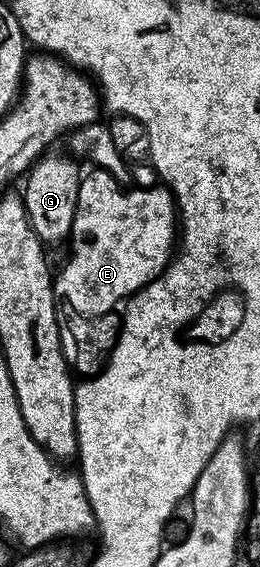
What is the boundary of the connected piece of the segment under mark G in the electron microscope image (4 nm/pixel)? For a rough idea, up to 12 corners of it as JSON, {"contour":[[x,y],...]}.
{"contour":[[47,153],[21,191],[44,244],[65,243],[84,190],[73,157]]}

